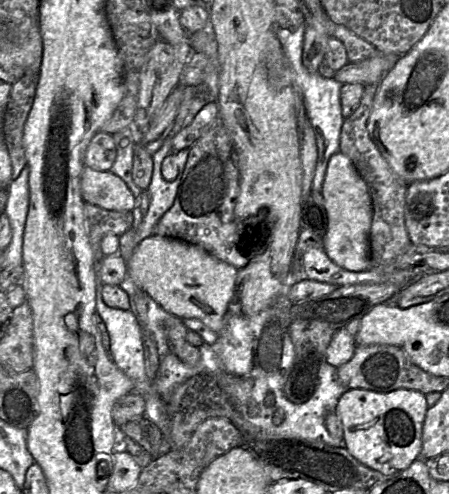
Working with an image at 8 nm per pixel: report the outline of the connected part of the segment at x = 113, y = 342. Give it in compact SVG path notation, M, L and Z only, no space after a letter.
M102 287L96 290L96 312L103 319L110 336L109 354L113 362L137 387L137 392L144 395L149 390L149 385L145 385L145 355L143 347L143 333L136 316L130 310L122 310L109 307L102 299Z

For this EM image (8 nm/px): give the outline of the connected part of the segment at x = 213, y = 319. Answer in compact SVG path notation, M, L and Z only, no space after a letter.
M151 235L127 260L127 275L165 311L181 318L196 318L220 333L225 324L238 269L199 246L175 238Z

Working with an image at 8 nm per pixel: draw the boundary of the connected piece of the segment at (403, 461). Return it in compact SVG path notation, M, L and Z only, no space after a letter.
M356 388L341 395L335 412L342 423L348 452L365 466L384 475L393 475L419 459L428 408L425 395L416 390L397 389L382 393Z

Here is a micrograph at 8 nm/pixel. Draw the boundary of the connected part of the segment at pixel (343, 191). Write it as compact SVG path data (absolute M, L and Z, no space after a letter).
M337 152L327 164L323 186L320 192L328 215L328 227L323 236L323 249L338 266L354 272L370 269L369 235L373 208L368 186L352 161Z

